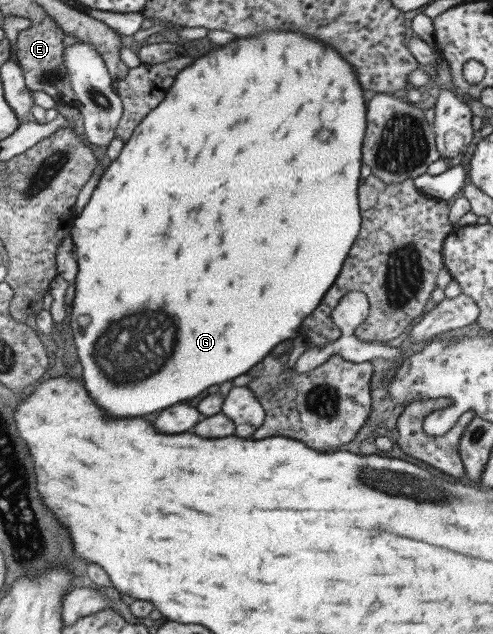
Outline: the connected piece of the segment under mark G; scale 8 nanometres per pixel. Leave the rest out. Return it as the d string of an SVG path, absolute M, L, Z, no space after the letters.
M260 30L250 36L234 38L227 44L219 45L218 49L193 58L189 66L174 76L163 101L133 129L117 158L103 170L90 199L67 231L75 246L73 253L78 263L77 274L71 282L74 296L69 318L73 342L82 368L82 380L87 380L91 398L108 417L149 418L171 404L191 400L209 386L246 374L275 345L300 332L302 320L314 311L337 278L361 226L357 189L365 132L364 94L352 66L334 48L326 44L322 46L316 38L292 30Z

